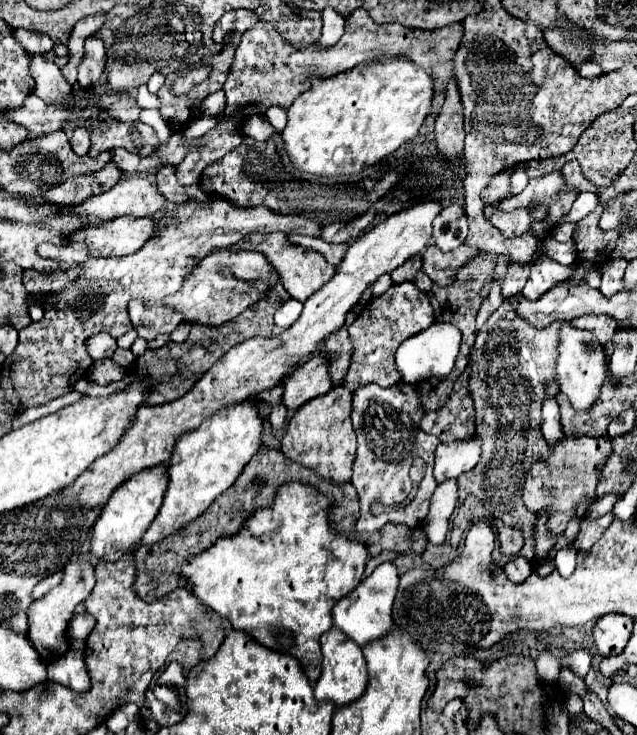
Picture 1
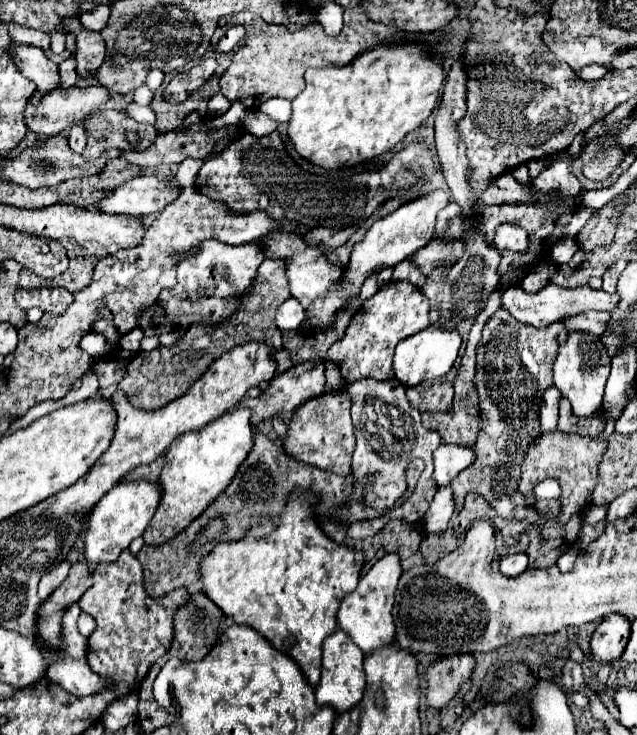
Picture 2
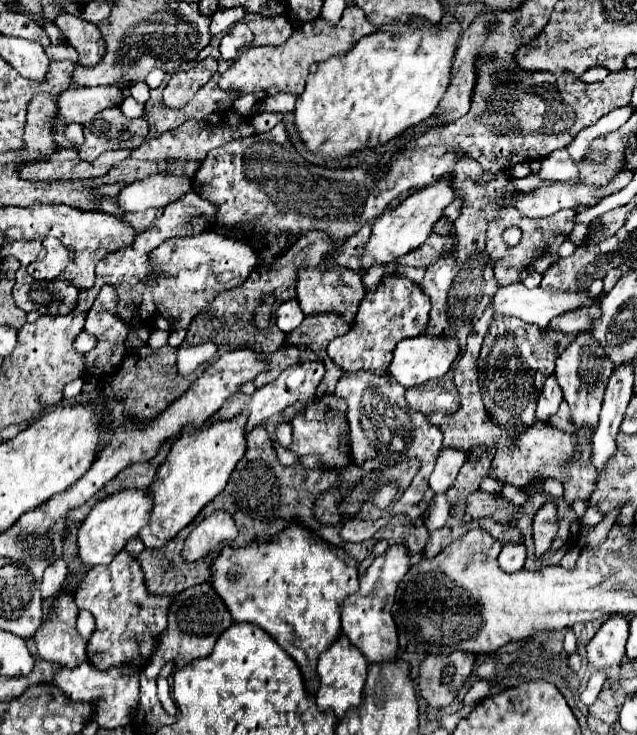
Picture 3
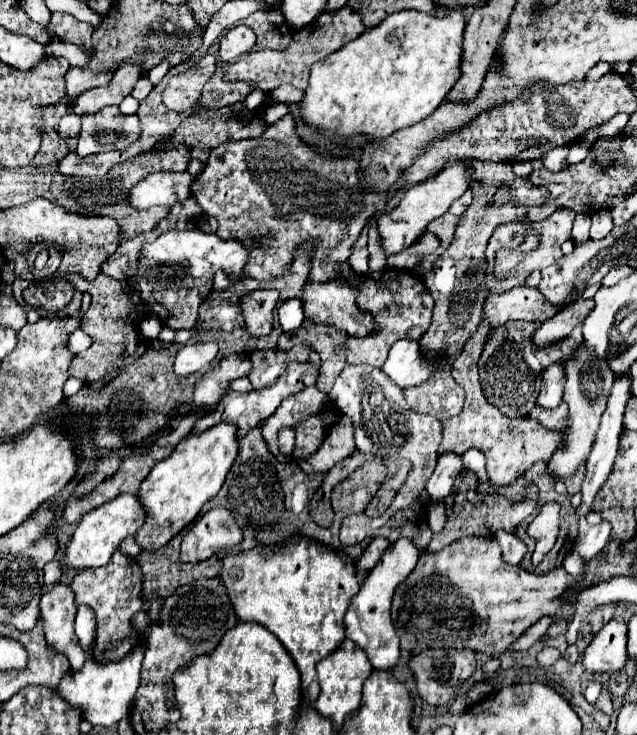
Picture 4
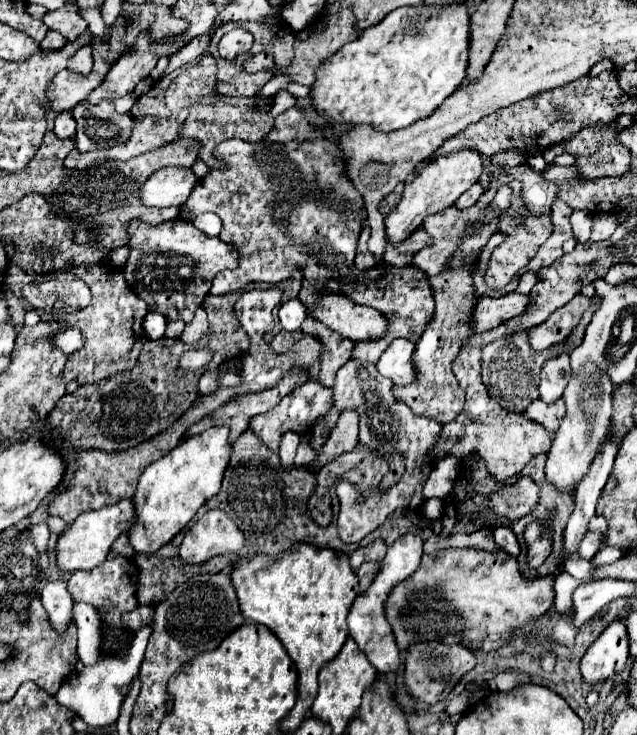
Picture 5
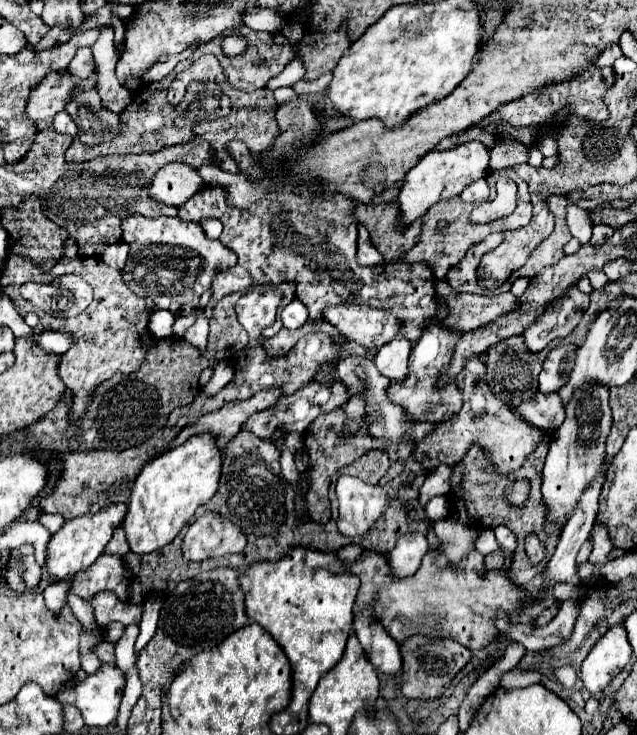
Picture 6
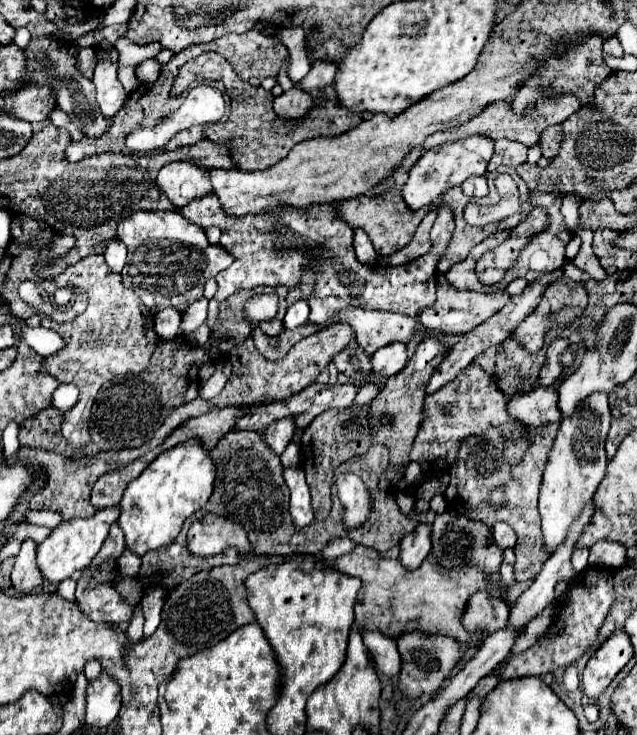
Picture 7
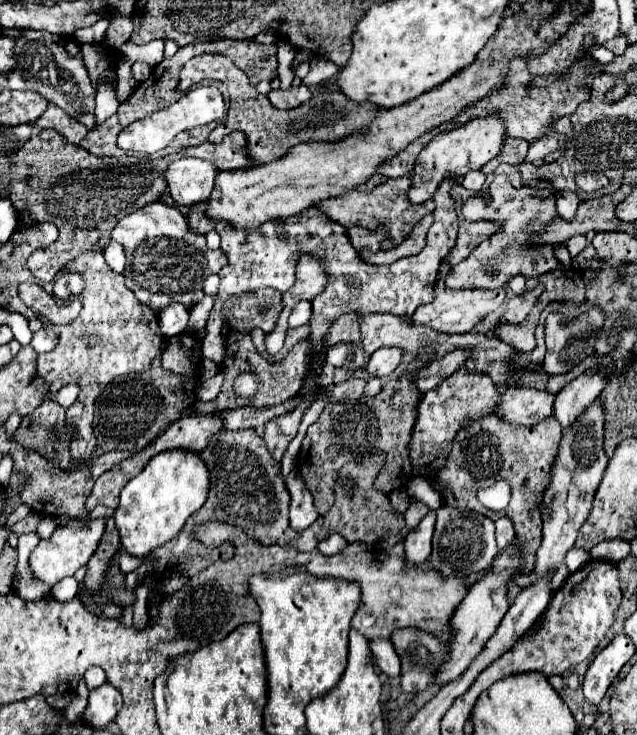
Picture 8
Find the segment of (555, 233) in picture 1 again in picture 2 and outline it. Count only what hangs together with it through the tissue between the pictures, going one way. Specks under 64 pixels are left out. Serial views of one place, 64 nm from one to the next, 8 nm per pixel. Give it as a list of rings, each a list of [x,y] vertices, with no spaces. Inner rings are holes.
[[[584,209],[575,213],[571,221],[564,227],[562,238],[573,237],[583,228],[584,224],[591,218],[592,214],[597,210]]]

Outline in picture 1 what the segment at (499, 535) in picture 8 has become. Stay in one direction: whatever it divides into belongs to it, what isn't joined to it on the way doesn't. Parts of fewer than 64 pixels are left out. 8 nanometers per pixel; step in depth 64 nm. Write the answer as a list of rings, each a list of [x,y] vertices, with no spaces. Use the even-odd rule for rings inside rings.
[[[514,556],[514,558],[510,558],[510,562],[504,566],[504,572],[506,572],[506,576],[508,576],[510,582],[520,584],[520,582],[524,582],[524,580],[532,574],[532,564],[530,564],[526,558]]]

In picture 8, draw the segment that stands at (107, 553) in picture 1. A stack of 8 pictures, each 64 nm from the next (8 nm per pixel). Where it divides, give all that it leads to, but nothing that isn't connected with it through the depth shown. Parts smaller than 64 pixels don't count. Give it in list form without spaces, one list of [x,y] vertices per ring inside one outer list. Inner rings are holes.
[[[106,518],[70,520],[70,522],[60,524],[48,540],[40,540],[40,544],[34,548],[34,552],[30,556],[30,568],[32,568],[34,576],[50,586],[60,582],[66,576],[74,576],[74,572],[78,568],[88,564],[88,560],[96,552],[104,532],[106,532]]]

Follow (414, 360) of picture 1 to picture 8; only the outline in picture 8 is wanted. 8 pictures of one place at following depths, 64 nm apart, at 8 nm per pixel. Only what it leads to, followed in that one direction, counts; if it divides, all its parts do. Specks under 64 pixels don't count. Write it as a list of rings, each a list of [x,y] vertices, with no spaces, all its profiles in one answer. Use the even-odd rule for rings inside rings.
[[[380,348],[376,350],[370,360],[368,360],[368,366],[366,366],[366,372],[370,376],[390,376],[402,362],[402,354],[400,348]]]

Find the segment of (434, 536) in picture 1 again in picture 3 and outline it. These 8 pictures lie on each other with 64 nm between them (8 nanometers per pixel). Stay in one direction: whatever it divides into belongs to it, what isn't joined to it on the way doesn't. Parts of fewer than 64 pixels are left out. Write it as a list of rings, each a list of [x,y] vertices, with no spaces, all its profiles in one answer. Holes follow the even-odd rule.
[[[446,494],[435,495],[430,502],[430,508],[428,508],[428,518],[425,519],[425,525],[428,526],[428,530],[438,530],[438,528],[444,527],[445,521],[448,519],[448,505]]]

